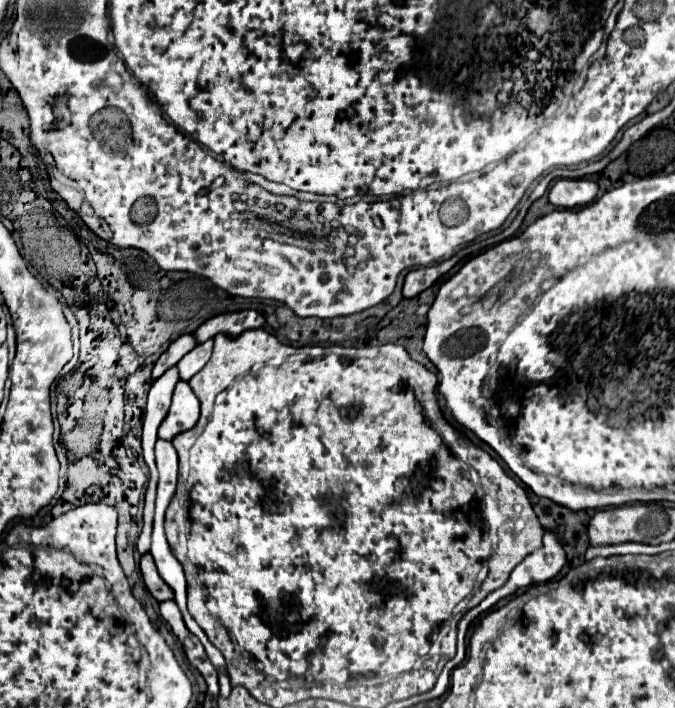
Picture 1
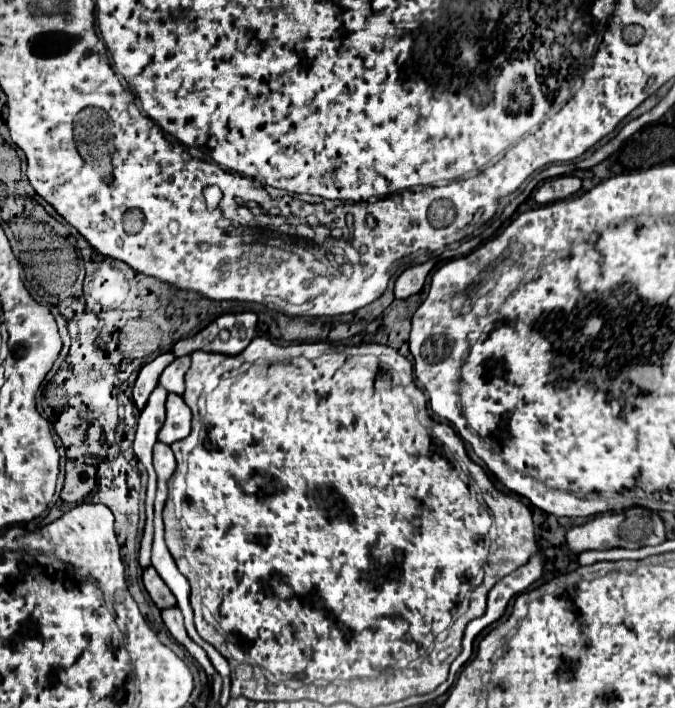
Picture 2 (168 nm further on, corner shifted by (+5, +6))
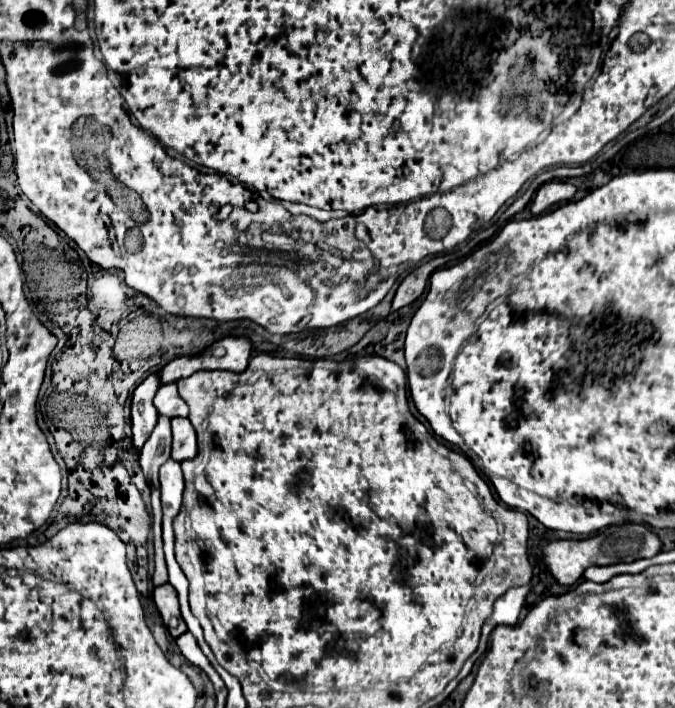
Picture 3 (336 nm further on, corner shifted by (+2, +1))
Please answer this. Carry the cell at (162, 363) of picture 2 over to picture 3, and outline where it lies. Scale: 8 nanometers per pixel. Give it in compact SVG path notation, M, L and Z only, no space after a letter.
M149 375L133 395L131 405L131 423L133 423L133 449L139 453L139 449L145 445L145 439L153 433L153 427L157 425L157 411L153 407L153 395L159 389L159 375Z

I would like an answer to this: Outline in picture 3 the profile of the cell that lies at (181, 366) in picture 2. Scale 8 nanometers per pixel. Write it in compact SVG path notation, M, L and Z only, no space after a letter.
M175 383L159 387L159 391L155 395L155 407L157 407L159 415L165 415L169 419L173 419L173 417L187 417L189 415L189 407L179 397Z

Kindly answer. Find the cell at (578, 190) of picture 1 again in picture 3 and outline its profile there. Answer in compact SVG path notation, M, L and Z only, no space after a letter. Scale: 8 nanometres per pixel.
M549 181L549 183L541 185L541 189L535 193L535 199L531 201L531 213L541 215L549 207L553 207L561 201L569 201L573 195L575 195L573 185L563 183L563 181Z

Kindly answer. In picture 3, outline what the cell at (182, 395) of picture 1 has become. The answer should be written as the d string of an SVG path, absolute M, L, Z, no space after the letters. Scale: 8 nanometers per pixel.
M175 417L171 421L171 427L173 427L173 453L171 453L171 457L177 463L193 459L197 455L197 437L195 437L195 429L193 429L191 421Z

